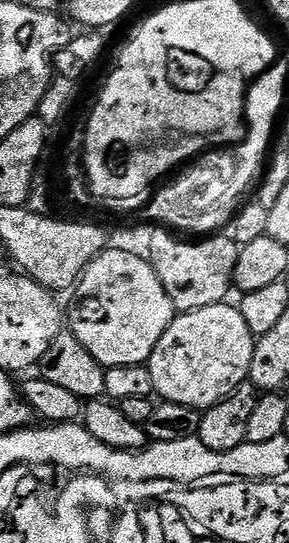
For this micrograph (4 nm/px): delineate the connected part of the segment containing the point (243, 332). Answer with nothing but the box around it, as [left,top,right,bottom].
[148,302,255,410]

